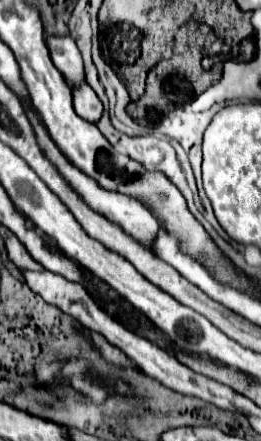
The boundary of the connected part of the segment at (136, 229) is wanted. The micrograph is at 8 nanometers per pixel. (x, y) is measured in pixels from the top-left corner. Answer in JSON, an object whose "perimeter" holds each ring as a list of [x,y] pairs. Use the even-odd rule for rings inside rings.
{"perimeter":[[[25,112],[25,114],[29,116],[29,122],[33,124],[33,130],[35,130],[35,136],[37,136],[37,144],[41,144],[41,152],[45,152],[45,158],[47,158],[49,162],[53,162],[53,166],[55,166],[57,172],[63,176],[63,180],[65,180],[75,192],[79,192],[79,196],[81,196],[95,212],[101,212],[101,216],[105,216],[107,220],[113,220],[113,224],[121,224],[121,228],[125,228],[125,232],[129,232],[137,242],[145,244],[145,248],[151,248],[151,252],[153,252],[153,236],[157,236],[157,232],[159,232],[159,228],[161,228],[161,226],[157,224],[157,220],[153,218],[153,214],[151,214],[147,208],[143,208],[143,206],[141,206],[137,200],[133,200],[133,198],[127,198],[127,196],[117,194],[117,192],[103,190],[93,178],[85,176],[81,170],[77,170],[77,168],[61,154],[61,150],[55,146],[55,142],[51,140],[51,136],[49,136],[45,124],[41,122],[41,118],[39,118],[39,116],[33,116],[33,112]]]}

